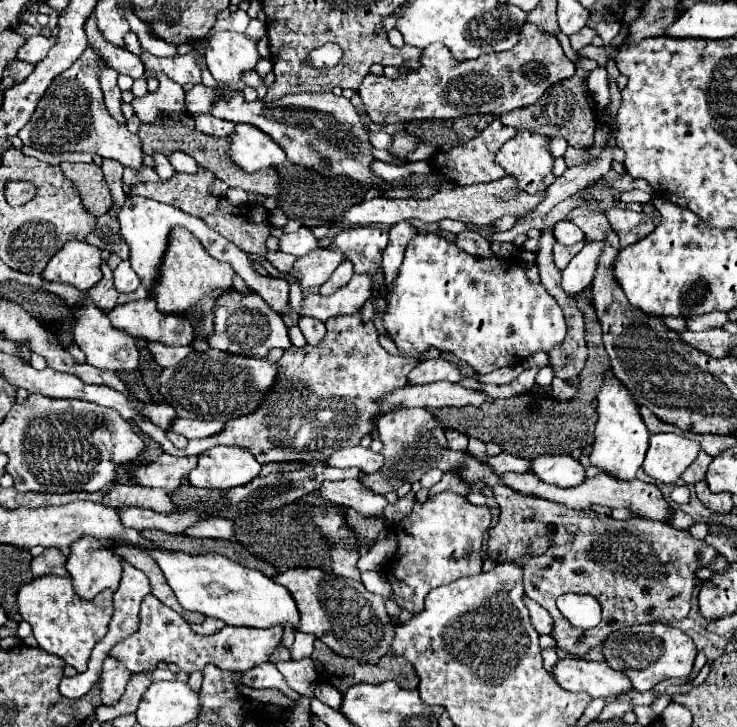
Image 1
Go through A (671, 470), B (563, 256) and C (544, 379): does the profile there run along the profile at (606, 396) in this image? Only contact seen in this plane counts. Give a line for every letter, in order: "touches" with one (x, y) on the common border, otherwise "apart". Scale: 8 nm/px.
A: touches (646, 451)
B: apart
C: apart

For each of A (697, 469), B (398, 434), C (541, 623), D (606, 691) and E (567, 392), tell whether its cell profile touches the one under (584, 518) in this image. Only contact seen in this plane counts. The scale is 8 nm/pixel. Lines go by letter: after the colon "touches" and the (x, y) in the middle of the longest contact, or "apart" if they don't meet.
A: apart
B: touches (463, 463)
C: touches (544, 609)
D: touches (572, 656)
E: apart

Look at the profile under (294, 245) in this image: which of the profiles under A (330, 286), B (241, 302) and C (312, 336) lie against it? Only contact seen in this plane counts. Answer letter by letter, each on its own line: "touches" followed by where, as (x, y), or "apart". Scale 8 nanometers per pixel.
A: apart
B: apart
C: apart

